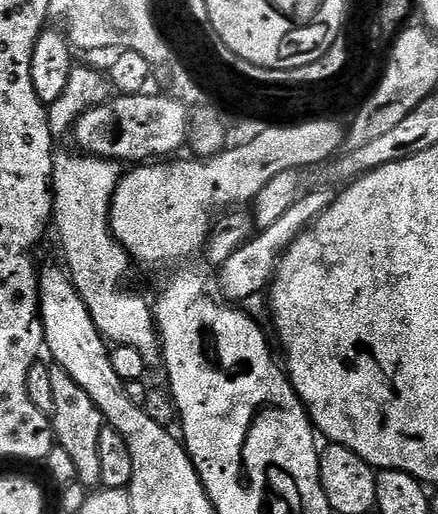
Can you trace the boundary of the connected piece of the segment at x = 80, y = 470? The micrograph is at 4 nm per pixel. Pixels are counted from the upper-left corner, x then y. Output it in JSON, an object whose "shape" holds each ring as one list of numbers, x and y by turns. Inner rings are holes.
{"shape":[[51,366,50,381,53,385,55,409,51,416,53,436,57,444,74,458,79,482,95,488,100,483,101,466,98,460,98,436,104,426,103,415,91,401,89,394,65,370]]}

